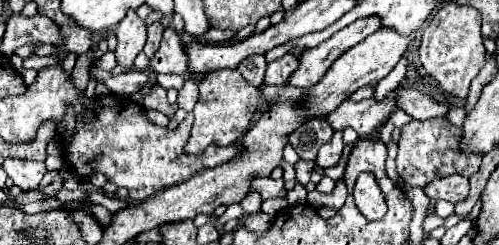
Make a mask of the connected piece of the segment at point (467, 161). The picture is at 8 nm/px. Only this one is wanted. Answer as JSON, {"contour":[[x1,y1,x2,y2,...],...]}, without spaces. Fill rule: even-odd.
{"contour":[[444,117,428,119,428,121,410,121,400,129,400,141,398,141,398,157,396,157,396,169,404,183,424,187,426,183,448,177,448,175,462,175,470,177,480,169,482,155,478,153,462,153,458,149,462,129,454,127]]}

